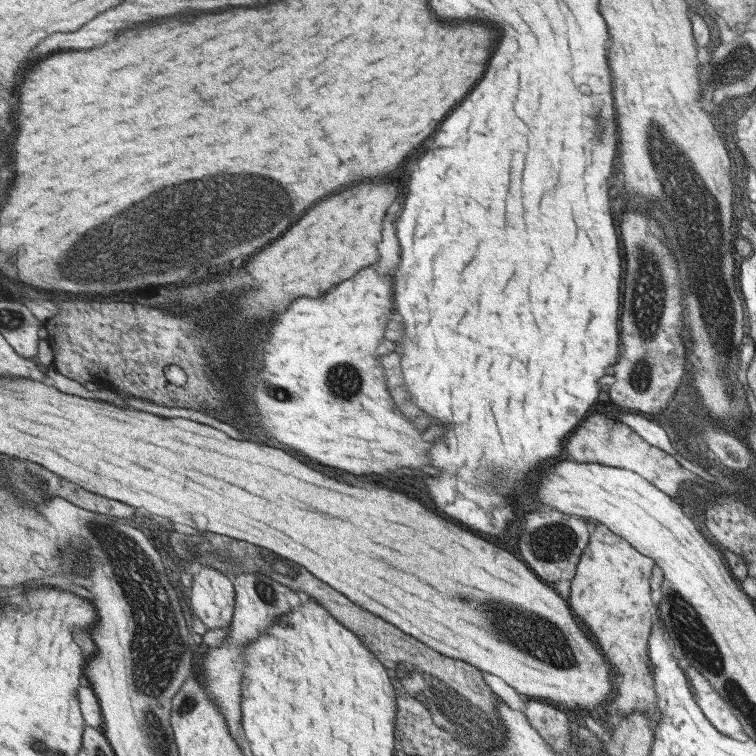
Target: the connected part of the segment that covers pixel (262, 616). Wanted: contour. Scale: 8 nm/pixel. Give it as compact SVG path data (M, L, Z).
M255 572L254 574L239 574L236 579L233 579L235 585L235 592L237 592L237 604L235 605L234 622L230 627L229 638L225 639L225 642L219 647L210 647L208 653L205 656L205 662L203 662L203 670L205 672L205 687L209 691L209 695L213 697L215 703L221 707L221 712L226 716L227 723L230 731L233 733L235 740L241 744L239 739L239 724L242 728L243 720L243 682L246 680L247 670L247 645L253 643L255 639L259 639L259 635L263 635L271 625L279 623L279 619L283 618L283 615L290 614L291 610L299 606L302 602L302 595L291 590L287 585L280 584L268 578L261 572Z

